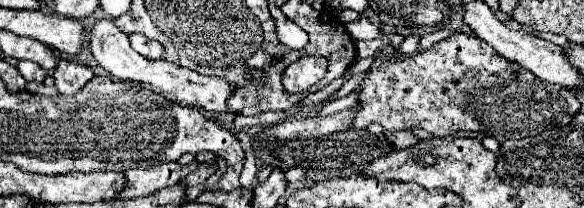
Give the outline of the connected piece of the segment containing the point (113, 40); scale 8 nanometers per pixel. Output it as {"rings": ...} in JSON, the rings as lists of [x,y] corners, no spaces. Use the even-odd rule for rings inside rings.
{"rings":[[[99,19],[91,33],[91,53],[95,55],[97,63],[101,69],[105,69],[111,77],[119,79],[119,81],[139,81],[145,85],[151,85],[153,89],[159,89],[163,93],[169,93],[175,101],[185,101],[187,107],[197,107],[197,109],[205,109],[207,113],[233,113],[227,107],[227,99],[233,93],[233,85],[227,83],[221,77],[205,77],[199,75],[191,69],[173,65],[169,61],[149,61],[143,59],[137,51],[131,49],[129,45],[129,37],[111,21],[111,19]]]}

